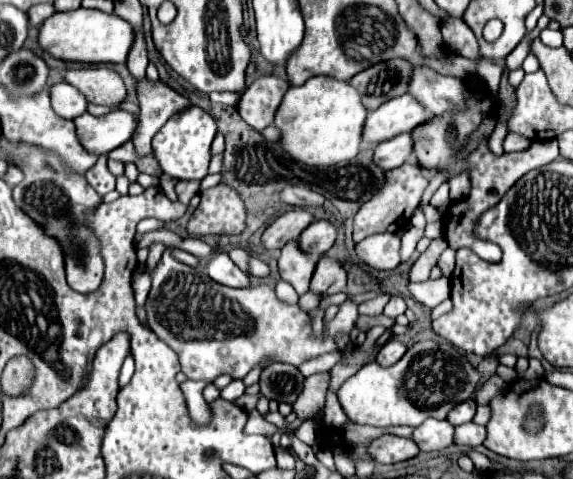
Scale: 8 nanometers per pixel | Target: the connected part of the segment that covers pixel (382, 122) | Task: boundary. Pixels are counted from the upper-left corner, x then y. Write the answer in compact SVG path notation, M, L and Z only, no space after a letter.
M411 95L395 97L393 101L387 101L379 109L367 113L361 139L363 143L377 145L411 131L427 119L431 119L431 113L427 113Z

